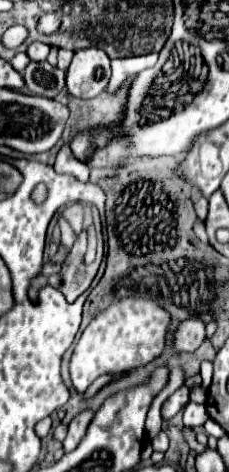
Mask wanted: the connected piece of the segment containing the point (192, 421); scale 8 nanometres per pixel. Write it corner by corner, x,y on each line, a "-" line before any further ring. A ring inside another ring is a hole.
190,401
184,407
184,425
188,425
188,427
200,427
206,419
208,419
208,413
206,413
204,405
196,405
196,403

